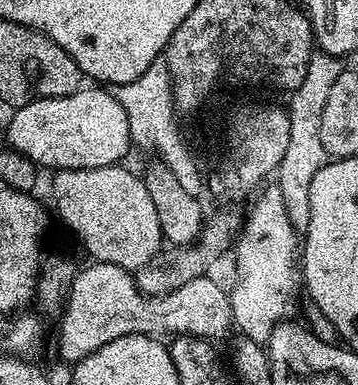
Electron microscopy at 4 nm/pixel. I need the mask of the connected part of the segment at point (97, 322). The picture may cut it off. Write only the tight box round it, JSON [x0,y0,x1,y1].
[57,262,234,364]

